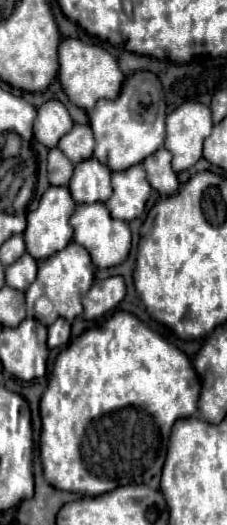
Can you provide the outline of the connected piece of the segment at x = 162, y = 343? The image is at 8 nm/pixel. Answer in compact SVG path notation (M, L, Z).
M115 311L107 321L83 331L73 343L69 343L55 361L55 367L48 376L48 386L45 395L41 397L41 461L43 461L43 473L45 479L63 491L75 491L75 493L83 493L83 495L103 495L105 491L113 491L117 487L121 487L123 483L151 483L153 477L161 475L161 467L165 461L165 451L167 451L167 441L169 441L169 433L171 427L177 419L183 417L191 417L197 411L197 399L199 399L199 391L201 391L201 381L189 361L189 357L177 349L175 345L171 345L167 339L163 339L159 333L151 331L145 323L141 323L135 315L127 313L127 311Z

